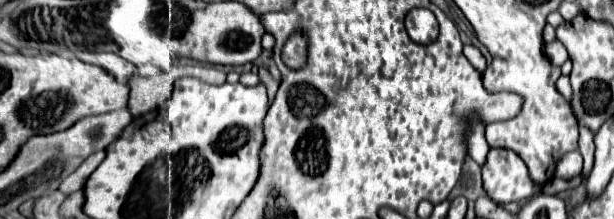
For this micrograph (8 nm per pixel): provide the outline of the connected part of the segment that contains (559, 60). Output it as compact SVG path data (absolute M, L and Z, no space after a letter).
M553 40L549 44L545 44L545 56L551 60L551 64L555 66L563 66L563 62L569 58L565 46L559 40Z

